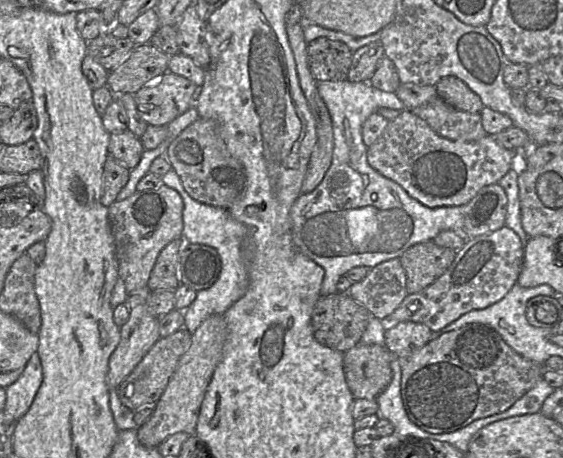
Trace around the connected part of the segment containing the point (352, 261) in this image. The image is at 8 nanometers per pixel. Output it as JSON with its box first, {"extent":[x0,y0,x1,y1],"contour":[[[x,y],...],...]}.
{"extent":[290,81,465,296],"contour":[[[319,81],[317,89],[330,114],[333,129],[333,153],[329,169],[320,184],[307,194],[300,194],[290,210],[292,238],[297,250],[325,270],[321,296],[337,293],[339,279],[359,266],[376,265],[400,258],[411,246],[432,241],[440,232],[451,230],[463,234],[465,206],[429,208],[413,199],[396,182],[383,177],[367,161],[367,146],[362,139],[366,119],[379,110],[388,108],[404,111],[405,106],[395,93],[384,92],[369,82]]]}

